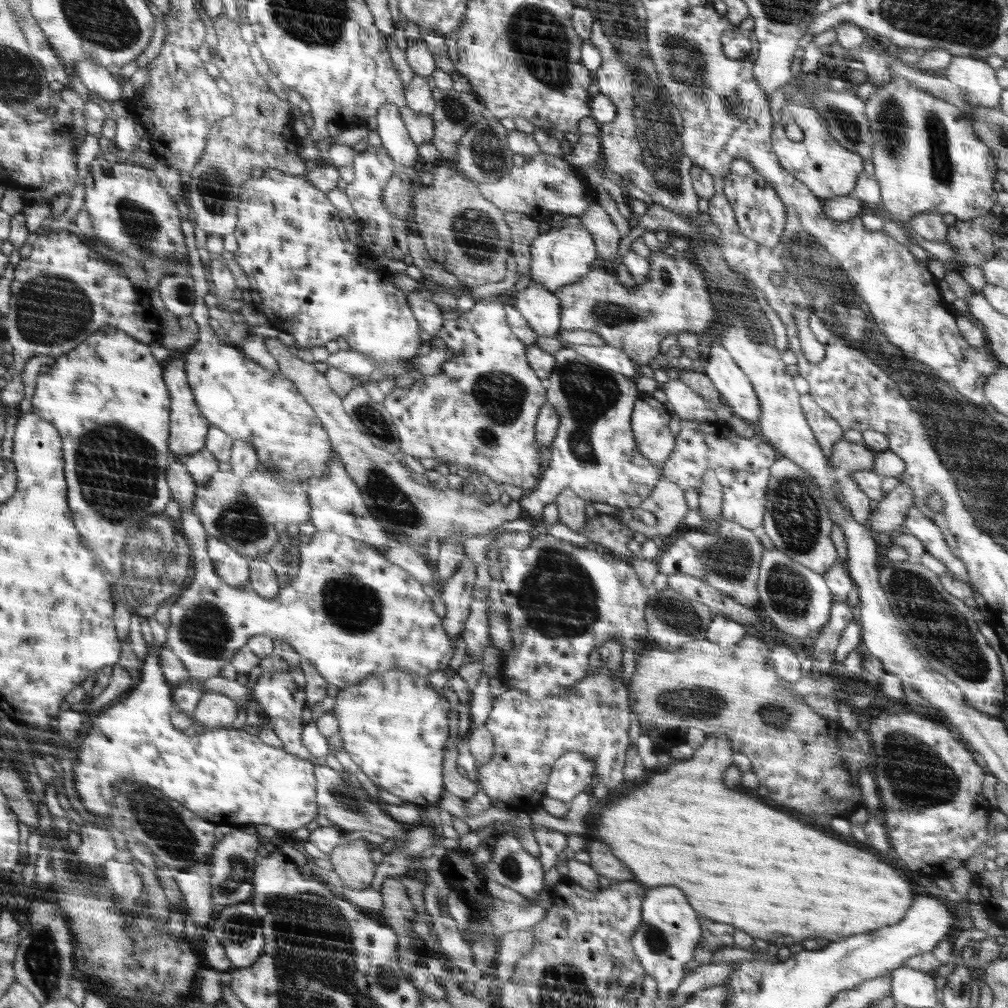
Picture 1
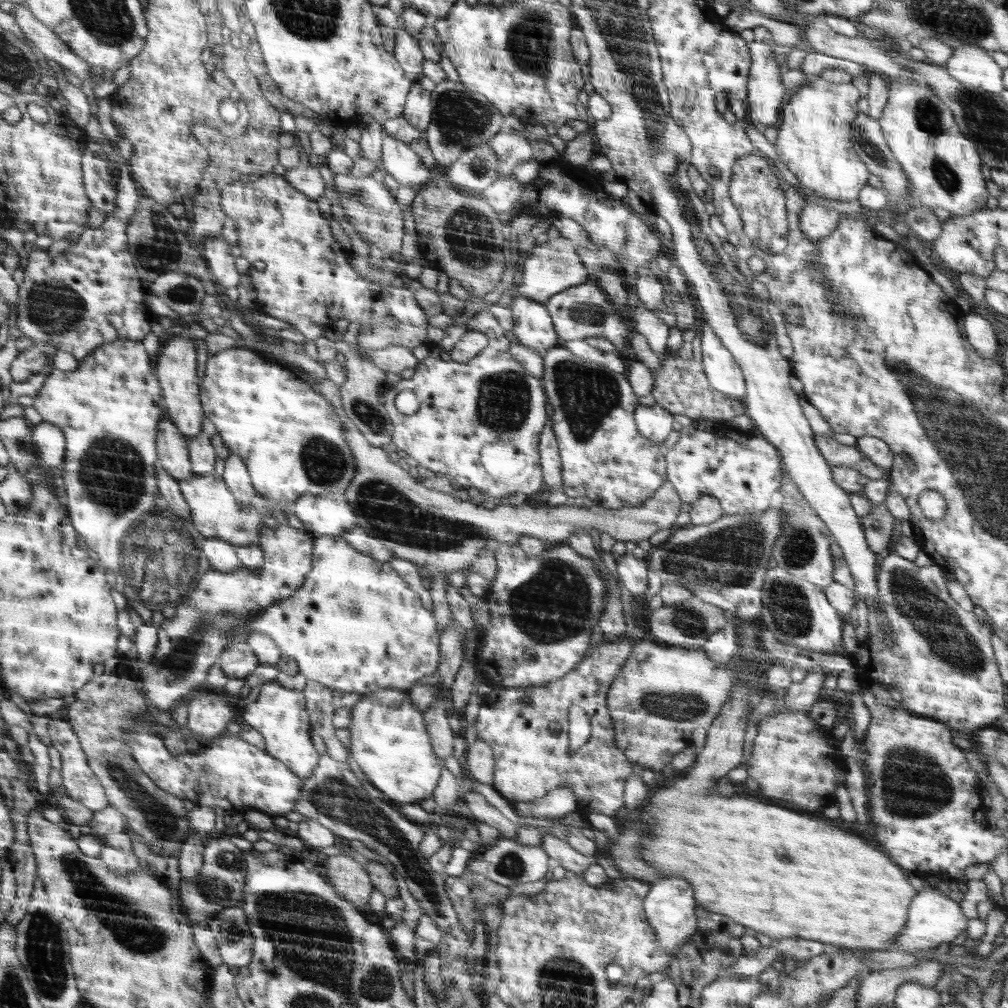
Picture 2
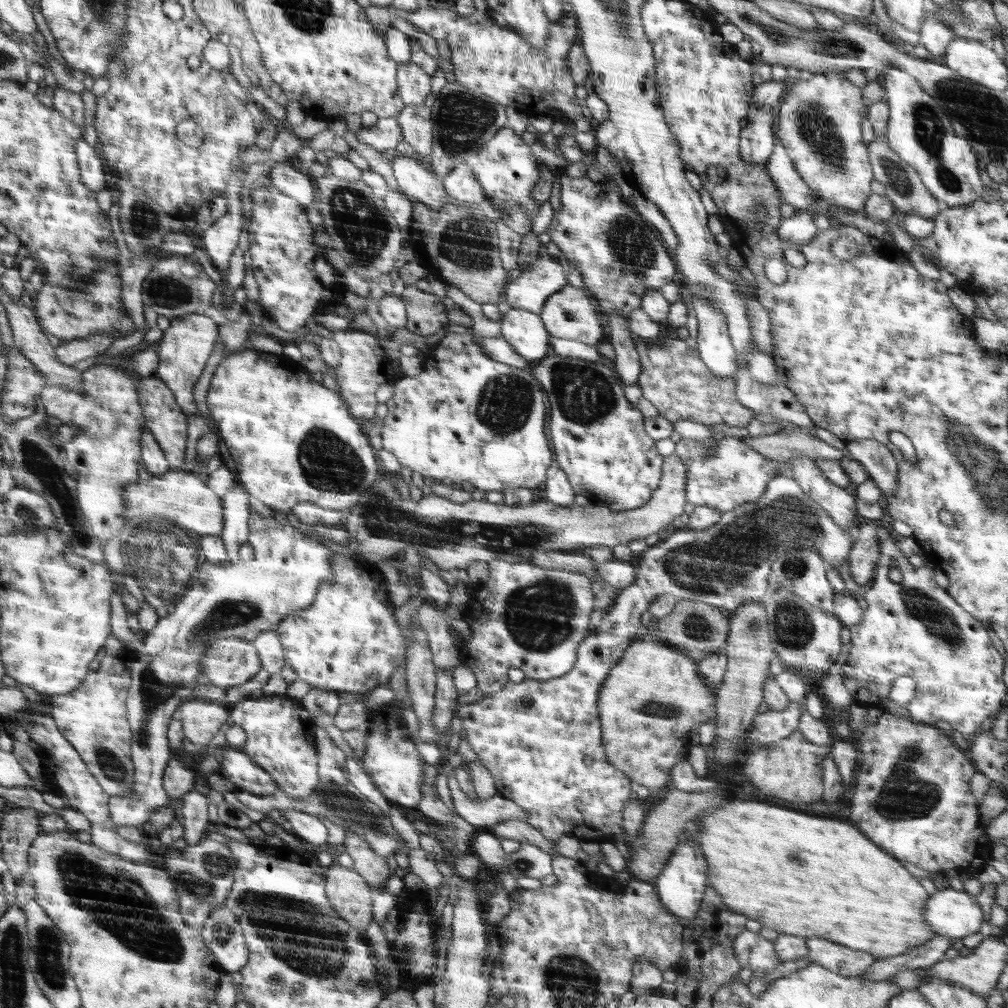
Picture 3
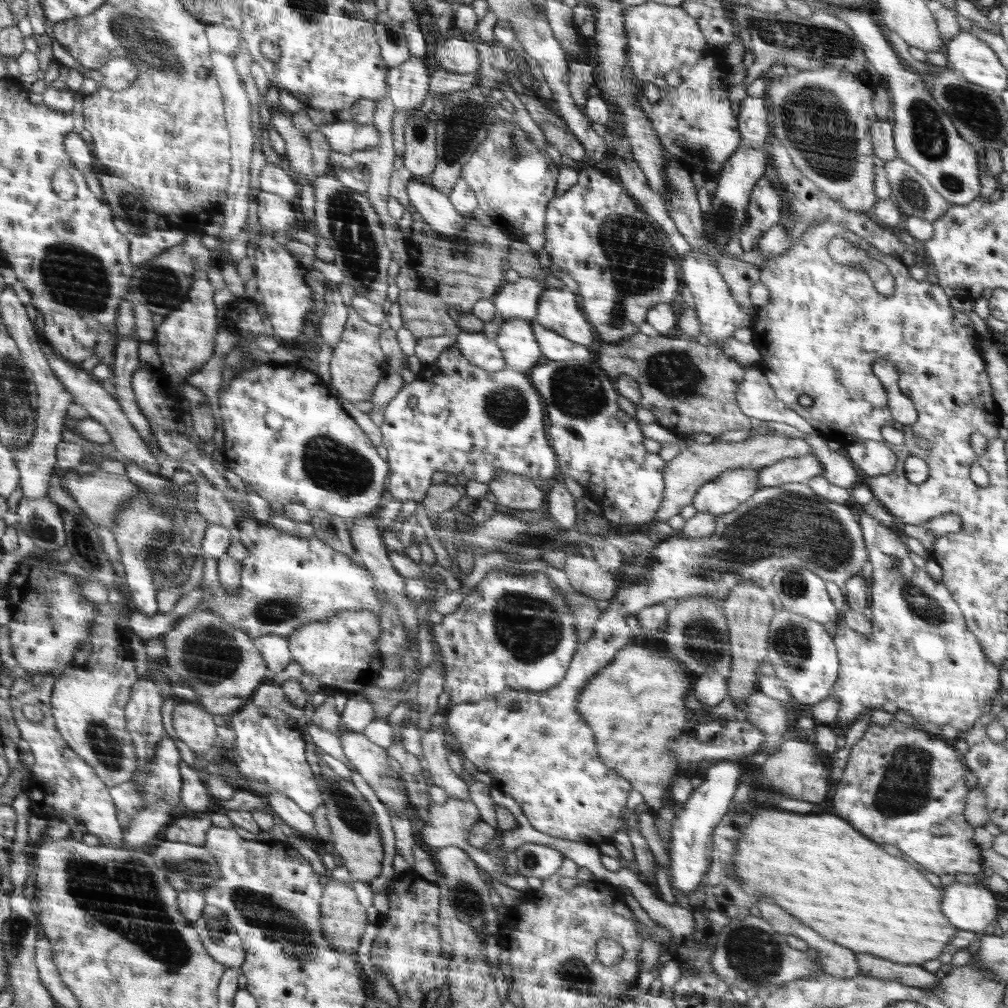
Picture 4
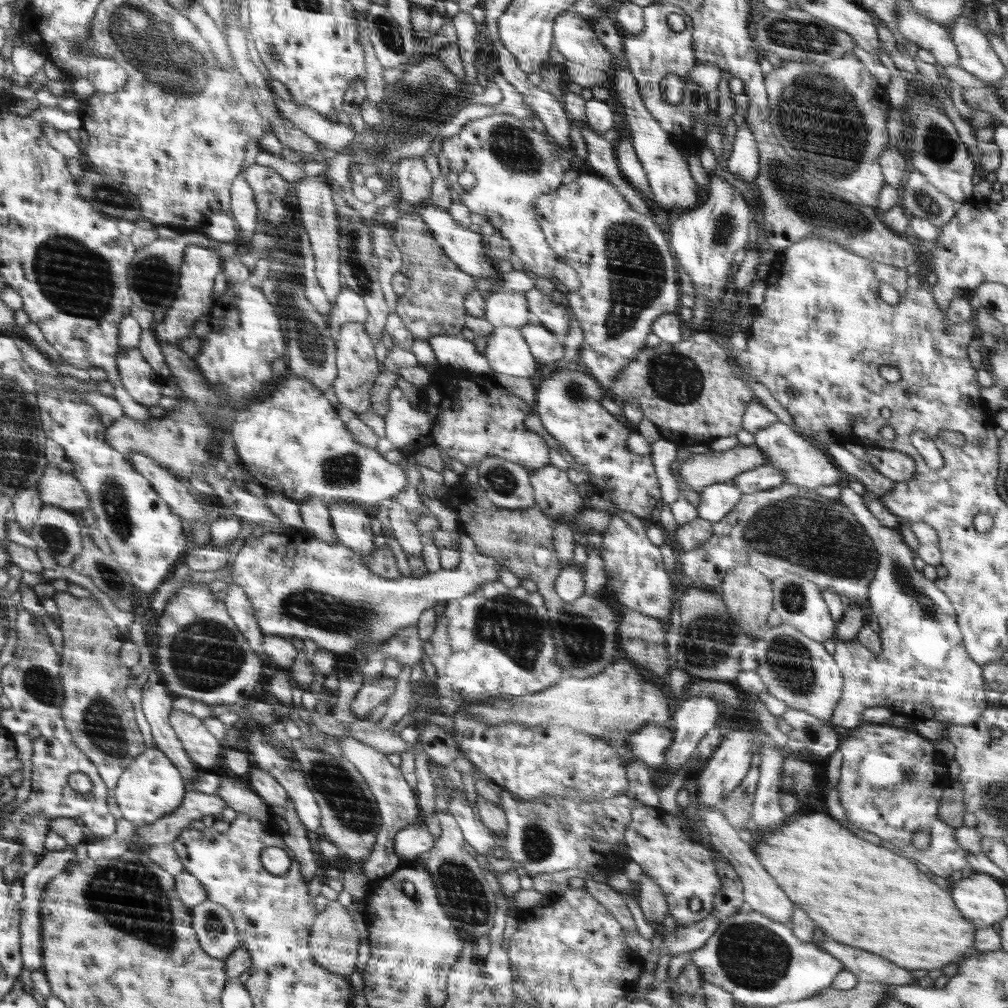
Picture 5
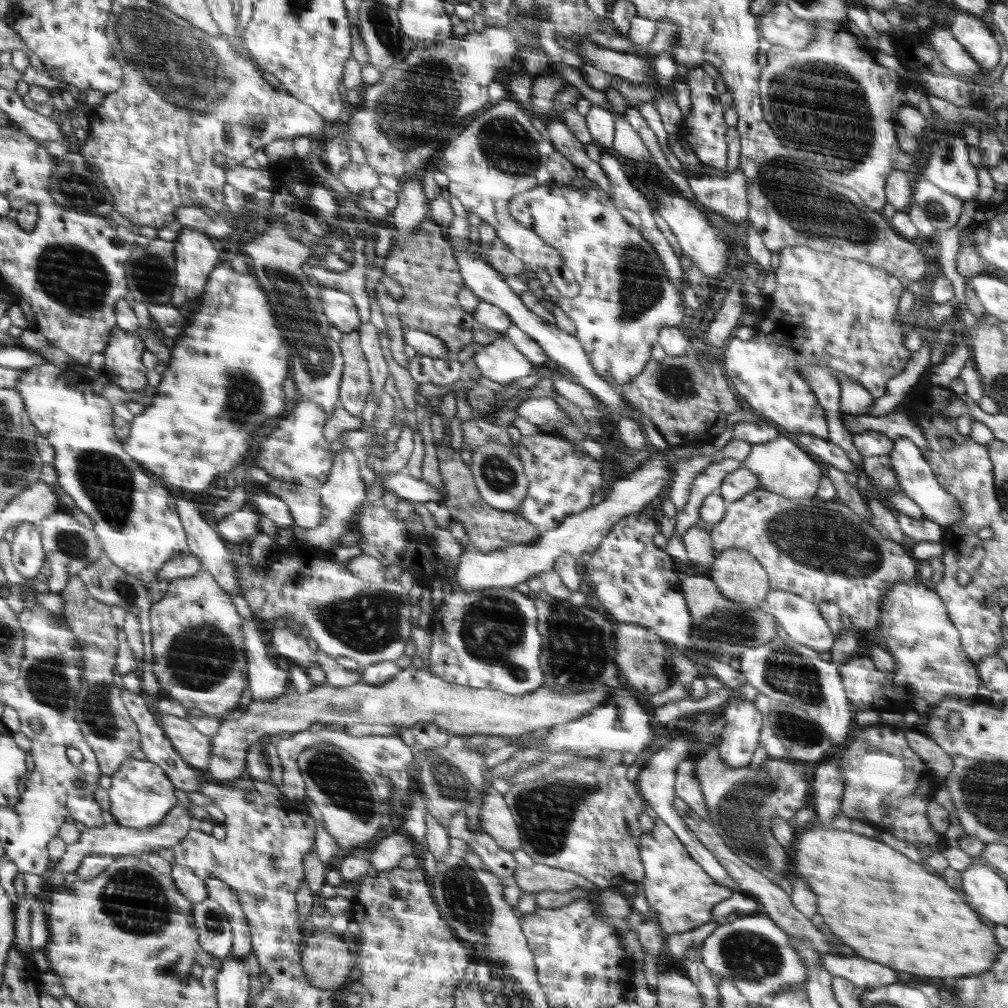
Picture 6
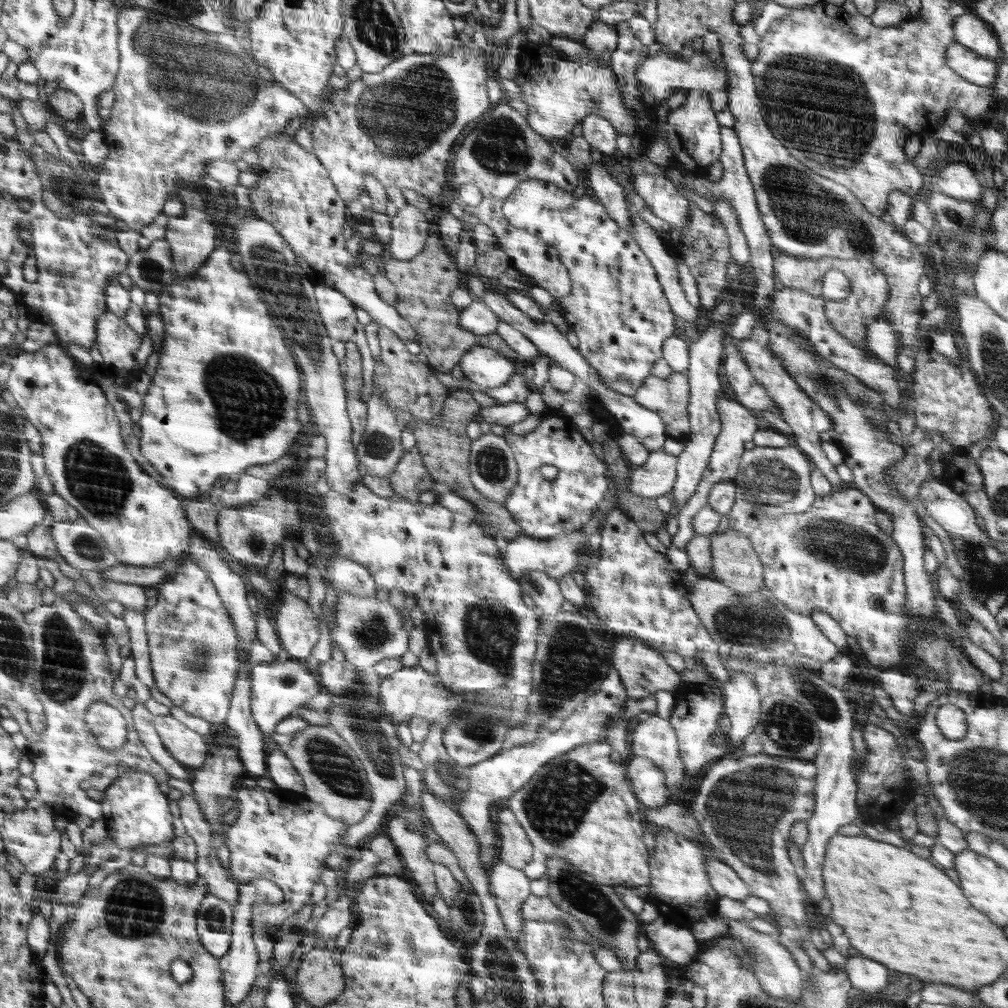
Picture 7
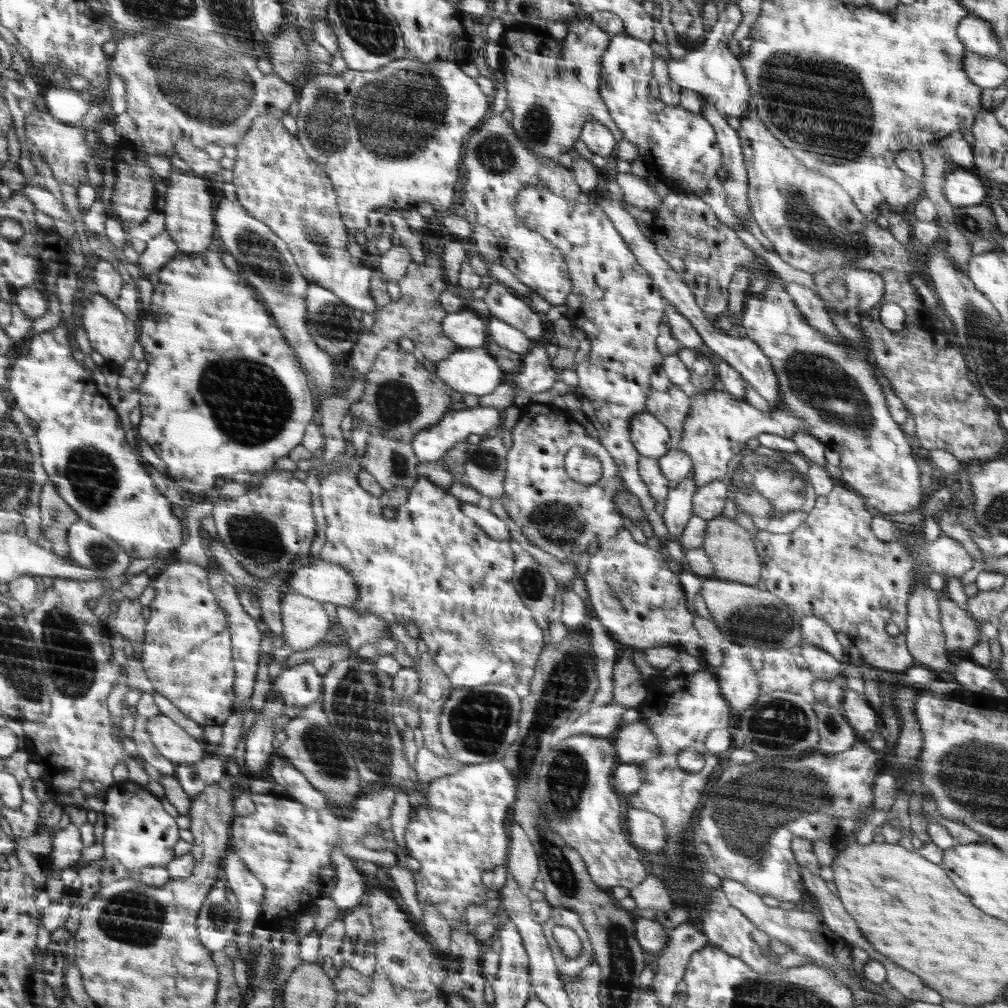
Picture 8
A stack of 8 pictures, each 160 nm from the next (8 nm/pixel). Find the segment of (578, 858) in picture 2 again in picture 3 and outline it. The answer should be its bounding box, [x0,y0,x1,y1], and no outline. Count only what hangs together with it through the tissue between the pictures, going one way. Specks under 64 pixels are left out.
[487,818,559,855]

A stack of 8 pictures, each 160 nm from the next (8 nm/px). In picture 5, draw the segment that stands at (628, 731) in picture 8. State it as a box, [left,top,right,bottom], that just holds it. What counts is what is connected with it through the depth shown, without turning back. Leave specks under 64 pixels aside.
[697,805,792,924]

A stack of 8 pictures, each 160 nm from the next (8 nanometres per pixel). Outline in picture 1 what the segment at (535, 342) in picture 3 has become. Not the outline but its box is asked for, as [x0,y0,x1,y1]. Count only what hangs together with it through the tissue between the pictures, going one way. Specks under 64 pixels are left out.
[512,282,560,337]

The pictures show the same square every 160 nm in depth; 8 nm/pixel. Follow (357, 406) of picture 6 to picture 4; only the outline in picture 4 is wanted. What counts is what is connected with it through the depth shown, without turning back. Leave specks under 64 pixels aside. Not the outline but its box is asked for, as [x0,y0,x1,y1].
[329,310,391,403]

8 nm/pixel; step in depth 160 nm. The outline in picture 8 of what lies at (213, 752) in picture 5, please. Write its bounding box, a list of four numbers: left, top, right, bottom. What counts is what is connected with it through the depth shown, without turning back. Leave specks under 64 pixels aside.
[147,715,203,765]

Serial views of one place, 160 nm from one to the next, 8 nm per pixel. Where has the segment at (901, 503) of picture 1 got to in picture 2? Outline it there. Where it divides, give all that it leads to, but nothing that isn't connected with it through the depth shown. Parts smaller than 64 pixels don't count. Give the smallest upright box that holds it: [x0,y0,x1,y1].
[859,503,897,556]

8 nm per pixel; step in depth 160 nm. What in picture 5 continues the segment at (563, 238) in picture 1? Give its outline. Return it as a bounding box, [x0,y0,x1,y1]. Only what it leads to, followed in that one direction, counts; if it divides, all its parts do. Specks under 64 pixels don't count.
[483,289,532,328]

